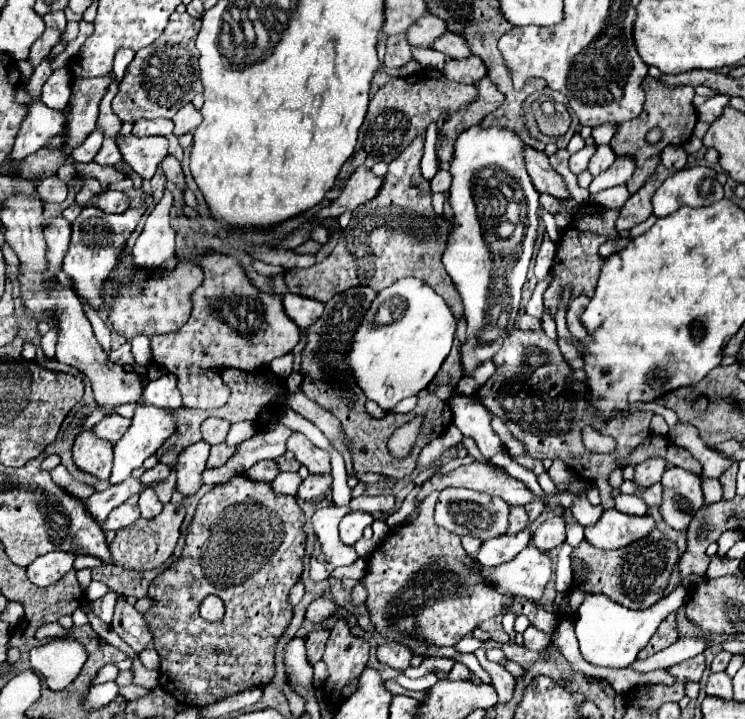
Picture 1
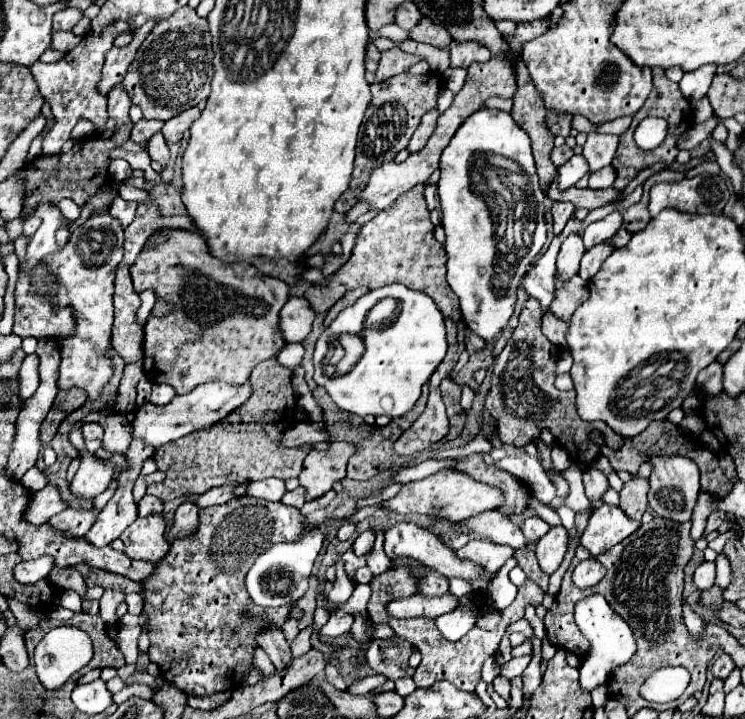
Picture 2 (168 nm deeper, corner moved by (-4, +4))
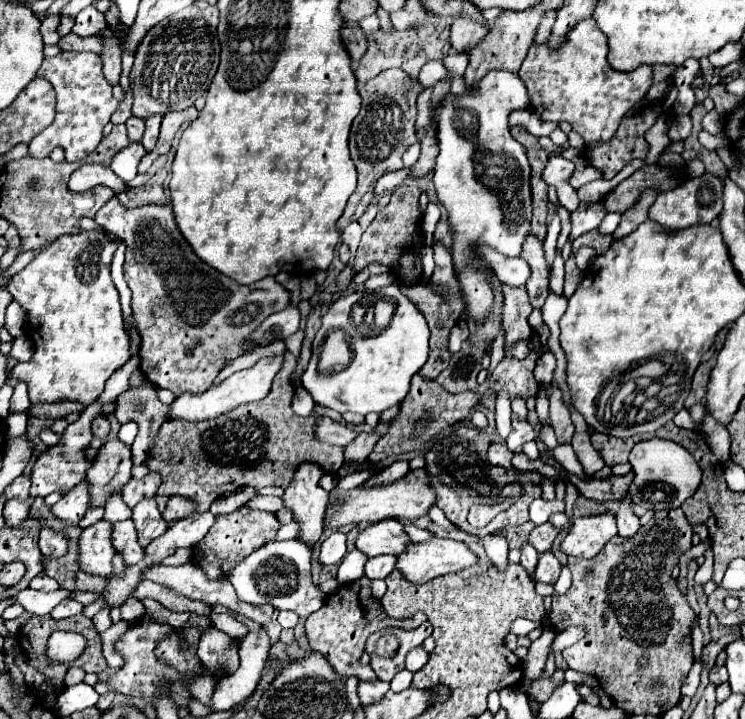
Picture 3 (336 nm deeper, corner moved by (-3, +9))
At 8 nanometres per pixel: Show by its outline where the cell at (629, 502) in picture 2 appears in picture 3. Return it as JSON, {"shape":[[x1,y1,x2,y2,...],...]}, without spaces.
{"shape":[[629,493,619,499,617,527,619,527,619,535,621,537,631,537,641,527,639,525,639,517,633,513,633,501,631,501,631,495]]}

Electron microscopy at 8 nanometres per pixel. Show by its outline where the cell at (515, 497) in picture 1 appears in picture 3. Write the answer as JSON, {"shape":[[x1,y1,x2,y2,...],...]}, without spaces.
{"shape":[[415,469,409,471,403,479,387,485,387,487,379,487,379,489,369,489,369,491,361,491,361,489,353,489,347,493,341,493,339,497,335,497,335,501,343,501,343,507,337,509,337,513,333,513,331,517,325,515,325,527,331,529,339,529,341,525,359,525,359,523,377,523,381,519,419,519,423,515,429,513,429,509,437,503,437,493,429,483,429,473,425,469]]}

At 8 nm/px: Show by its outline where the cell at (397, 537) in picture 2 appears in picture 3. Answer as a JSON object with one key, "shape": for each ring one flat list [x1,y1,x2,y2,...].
{"shape":[[383,519,375,525,365,527,355,539,355,547,369,557,383,553,401,555,407,549,409,541,411,539,403,531,403,523,399,519]]}

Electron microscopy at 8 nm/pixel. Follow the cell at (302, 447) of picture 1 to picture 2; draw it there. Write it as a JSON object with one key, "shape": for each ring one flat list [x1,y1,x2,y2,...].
{"shape":[[332,442,330,450,320,454,318,450,310,450,304,460,304,468,298,476,300,486,306,490,306,502,316,500,332,490,332,484,346,476,348,458,356,452,354,444,348,442]]}

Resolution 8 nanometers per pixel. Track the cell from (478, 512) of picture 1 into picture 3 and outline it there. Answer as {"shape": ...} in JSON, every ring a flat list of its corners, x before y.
{"shape":[[523,541,523,545,521,545,521,565,527,569,529,575,533,573,535,565,537,565,537,557,539,557,539,555,537,555,535,547,529,545,527,541]]}

